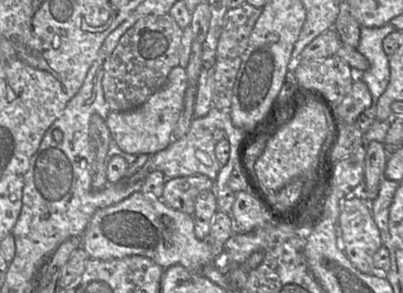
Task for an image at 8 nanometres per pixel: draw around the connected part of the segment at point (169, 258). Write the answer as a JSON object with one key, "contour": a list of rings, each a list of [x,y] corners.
{"contour":[[[140,191],[117,204],[95,212],[82,235],[82,247],[92,259],[111,260],[141,255],[150,258],[164,269],[181,265],[195,273],[201,273],[205,266],[214,263],[218,258],[214,257],[207,240],[196,237],[193,216],[169,207],[162,199],[152,194],[144,194]]]}

